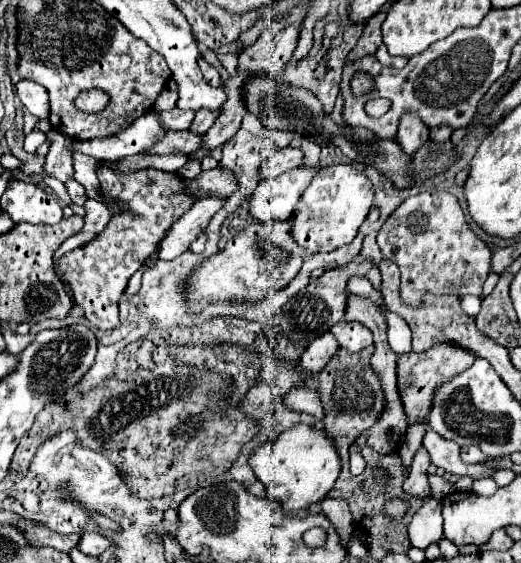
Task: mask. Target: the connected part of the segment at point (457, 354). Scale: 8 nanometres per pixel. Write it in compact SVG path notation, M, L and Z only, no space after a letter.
M440 343L424 353L404 353L398 357L398 393L400 399L404 403L404 411L406 411L406 419L408 425L414 423L424 423L428 417L428 411L432 409L432 395L436 395L436 387L442 387L444 383L448 383L448 379L454 379L456 375L460 375L462 371L466 371L468 367L472 367L472 363L476 361L474 353L454 347L450 343Z

